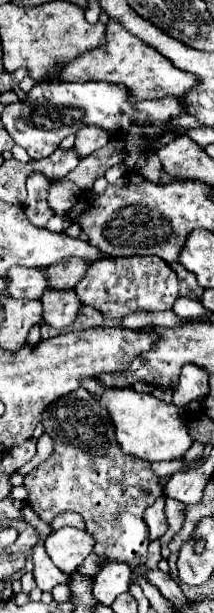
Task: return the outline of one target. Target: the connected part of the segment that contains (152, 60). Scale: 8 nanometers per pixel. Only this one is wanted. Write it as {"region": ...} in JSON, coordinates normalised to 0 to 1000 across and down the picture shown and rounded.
{"region":[[[509,31],[500,38],[500,70],[360,93],[332,100],[294,116],[276,132],[332,132],[332,135],[407,135],[407,132],[500,132],[500,135],[556,135],[593,142],[612,152],[612,165],[659,162],[762,162],[780,155],[846,158],[883,152],[921,135],[921,122],[874,119],[855,113],[827,113],[780,93],[743,90],[734,80],[668,70],[650,60],[612,57],[556,34]]]}

